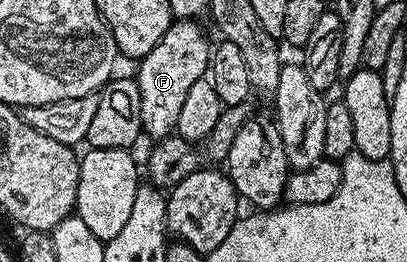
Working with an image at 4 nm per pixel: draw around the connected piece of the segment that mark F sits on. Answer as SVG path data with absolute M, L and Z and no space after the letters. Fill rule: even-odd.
M192 19L171 22L164 37L160 37L160 41L156 41L154 48L137 64L136 78L140 89L140 121L143 132L147 136L150 134L151 140L159 141L165 139L166 136L175 134L180 121L180 109L184 105L184 97L188 97L188 89L192 89L192 85L196 85L196 81L207 74L212 43L211 40L206 40L206 35L202 32L200 24L201 22Z

